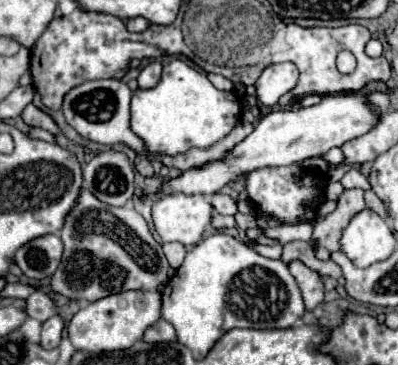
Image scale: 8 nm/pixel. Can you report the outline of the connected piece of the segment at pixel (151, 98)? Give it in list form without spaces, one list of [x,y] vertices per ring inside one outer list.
[[[182,60],[168,62],[158,86],[136,90],[132,98],[132,130],[154,154],[178,156],[190,148],[210,148],[234,130],[240,116],[240,100],[234,92],[216,90],[206,74],[196,72]]]

